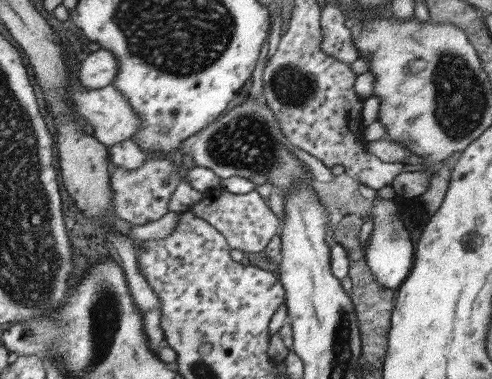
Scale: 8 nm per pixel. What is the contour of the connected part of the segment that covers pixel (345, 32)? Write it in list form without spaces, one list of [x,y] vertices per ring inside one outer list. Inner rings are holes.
[[[325,4],[320,9],[322,27],[321,51],[341,62],[351,63],[360,56],[357,47],[351,45],[351,30],[345,28],[345,18],[340,7]]]

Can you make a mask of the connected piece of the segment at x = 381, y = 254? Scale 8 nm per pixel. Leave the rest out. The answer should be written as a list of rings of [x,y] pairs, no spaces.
[[[373,197],[372,228],[369,244],[364,248],[366,265],[373,274],[377,284],[383,288],[400,287],[412,268],[413,246],[411,246],[403,222],[398,218],[397,208],[392,199]]]

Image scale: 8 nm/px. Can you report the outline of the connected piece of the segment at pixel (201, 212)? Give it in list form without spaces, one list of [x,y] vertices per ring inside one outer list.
[[[223,191],[217,196],[202,198],[188,209],[197,218],[209,221],[217,231],[220,231],[228,241],[231,249],[241,250],[243,253],[261,253],[266,251],[273,237],[277,235],[282,222],[271,212],[259,192],[251,191],[249,194],[233,194]]]

